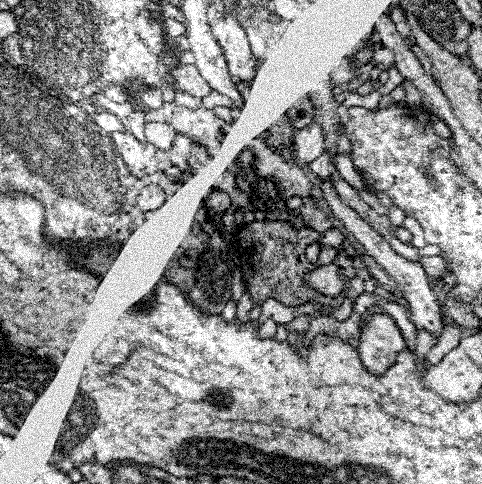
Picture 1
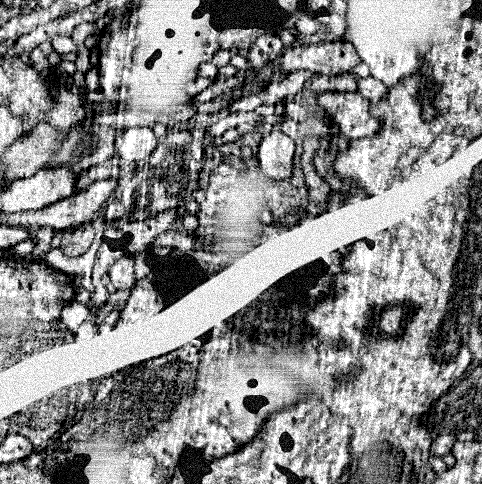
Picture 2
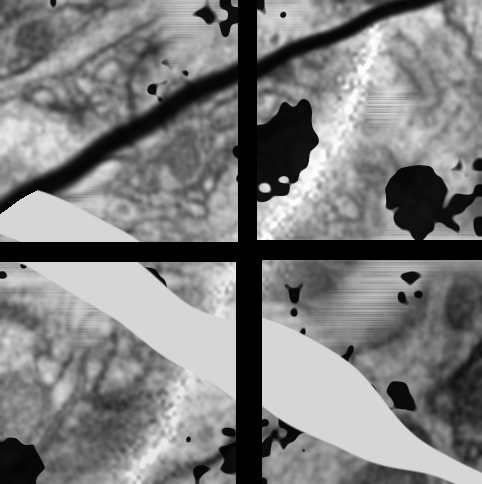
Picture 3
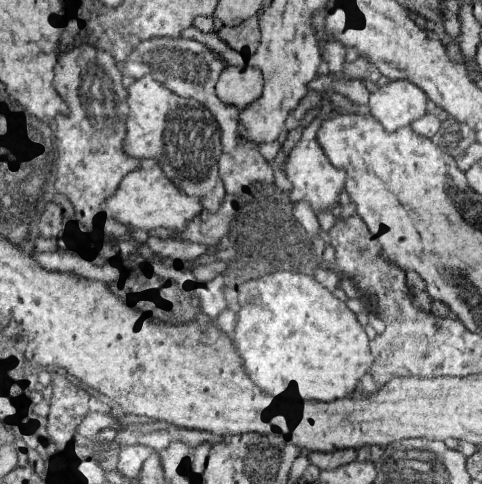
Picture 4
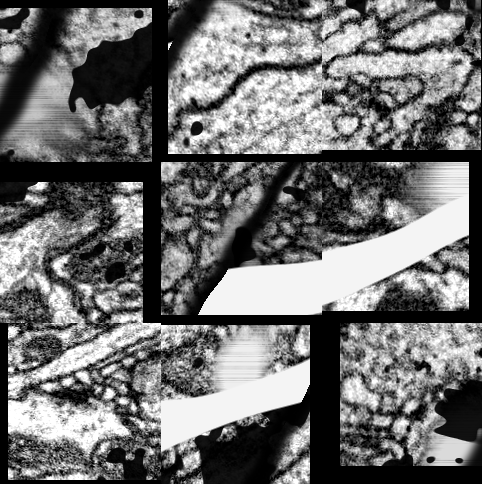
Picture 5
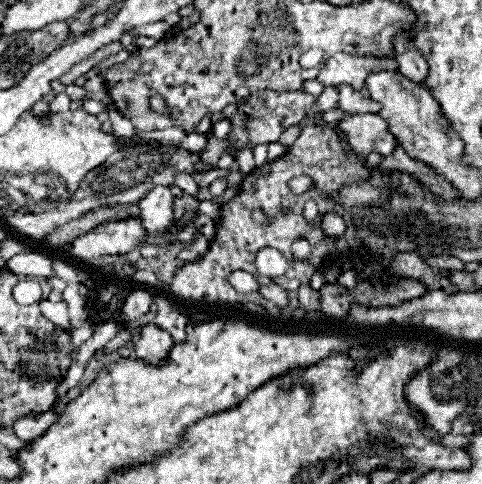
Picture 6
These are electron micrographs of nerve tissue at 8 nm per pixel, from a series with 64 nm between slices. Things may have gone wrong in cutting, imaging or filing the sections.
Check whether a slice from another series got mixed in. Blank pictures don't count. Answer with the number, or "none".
4

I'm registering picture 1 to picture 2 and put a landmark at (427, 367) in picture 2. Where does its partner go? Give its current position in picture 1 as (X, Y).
(170, 438)

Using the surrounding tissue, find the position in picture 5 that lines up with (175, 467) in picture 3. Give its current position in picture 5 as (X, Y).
(178, 117)

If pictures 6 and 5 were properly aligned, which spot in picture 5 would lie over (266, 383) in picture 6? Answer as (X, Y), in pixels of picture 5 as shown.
(247, 82)

